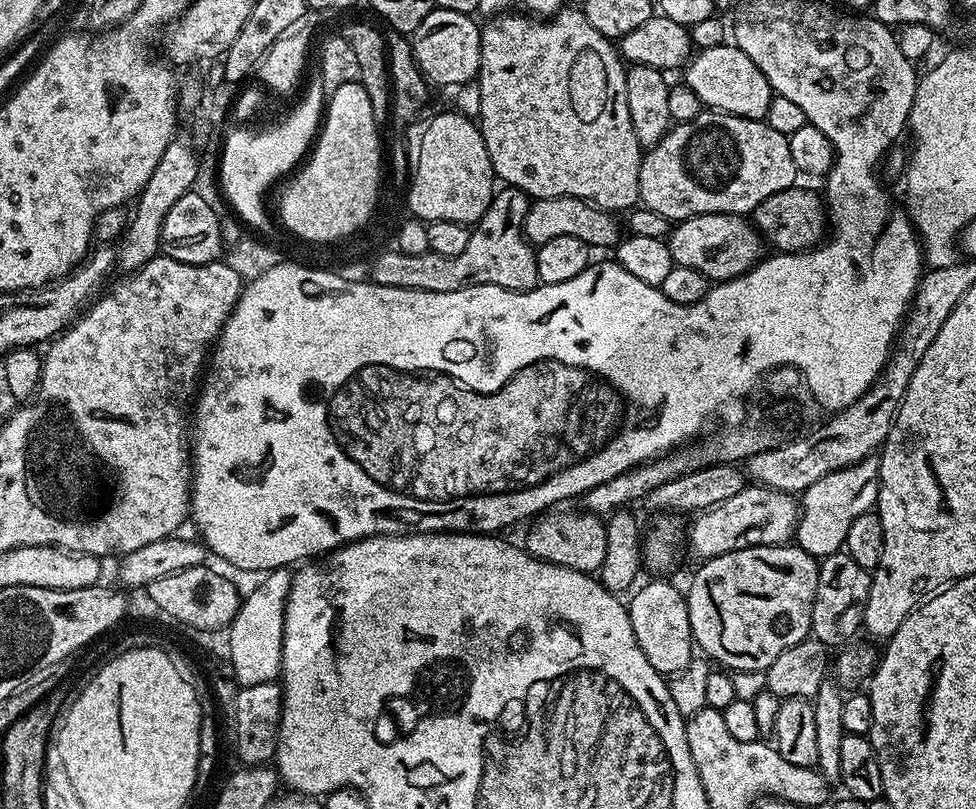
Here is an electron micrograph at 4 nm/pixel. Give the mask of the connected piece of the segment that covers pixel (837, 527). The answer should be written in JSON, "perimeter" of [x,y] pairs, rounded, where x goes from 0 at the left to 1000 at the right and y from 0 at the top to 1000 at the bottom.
{"perimeter":[[[897,562],[863,581],[855,581],[855,586],[846,586],[846,591],[838,591],[838,596],[819,614],[820,644],[816,648],[815,671],[837,690],[862,681],[867,660],[871,660],[871,650],[875,650],[883,635],[897,629],[901,609],[902,571]]]}

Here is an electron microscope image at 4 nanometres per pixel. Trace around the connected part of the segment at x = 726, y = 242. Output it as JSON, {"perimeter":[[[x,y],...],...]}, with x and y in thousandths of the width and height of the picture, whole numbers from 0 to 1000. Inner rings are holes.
{"perimeter":[[[719,265],[696,273],[685,286],[684,308],[692,329],[707,329],[726,349],[751,346],[767,336],[784,315],[784,298],[775,286],[769,271],[748,265]]]}

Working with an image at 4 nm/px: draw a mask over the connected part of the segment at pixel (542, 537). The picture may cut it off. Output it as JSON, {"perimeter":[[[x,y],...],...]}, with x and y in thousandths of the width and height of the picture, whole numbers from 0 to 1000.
{"perimeter":[[[561,630],[548,644],[545,659],[541,663],[539,676],[542,687],[550,687],[553,692],[558,692],[572,700],[580,700],[584,705],[601,707],[603,710],[614,708],[615,701],[619,697],[621,690],[621,655],[620,644],[611,634],[601,630],[594,633],[570,633],[574,630]]]}

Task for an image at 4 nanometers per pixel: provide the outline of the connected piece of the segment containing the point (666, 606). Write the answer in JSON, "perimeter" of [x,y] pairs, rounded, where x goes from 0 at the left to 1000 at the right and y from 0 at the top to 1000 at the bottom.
{"perimeter":[[[668,714],[665,722],[657,721],[647,733],[648,743],[644,740],[641,750],[650,789],[658,808],[662,808],[662,818],[666,818],[666,823],[670,823],[674,832],[692,833],[710,816],[711,792],[702,733],[698,728],[696,732],[691,723],[683,722],[680,717],[683,716]]]}

